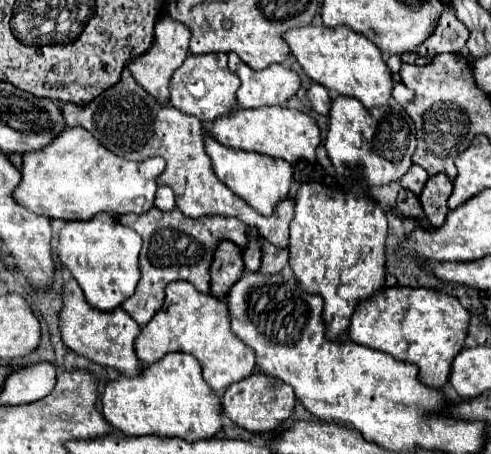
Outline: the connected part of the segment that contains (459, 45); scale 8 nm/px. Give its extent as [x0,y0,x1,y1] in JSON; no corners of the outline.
[417,7,469,57]

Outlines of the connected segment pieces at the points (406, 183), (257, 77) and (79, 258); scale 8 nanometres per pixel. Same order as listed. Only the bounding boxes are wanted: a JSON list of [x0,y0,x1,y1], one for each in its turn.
[[399,165,429,195],[229,53,301,109],[57,213,141,311]]

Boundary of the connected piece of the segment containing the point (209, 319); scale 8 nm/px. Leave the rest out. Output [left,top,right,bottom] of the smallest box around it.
[135,281,255,393]

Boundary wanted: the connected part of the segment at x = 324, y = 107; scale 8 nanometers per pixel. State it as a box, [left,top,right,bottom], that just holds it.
[307,83,331,115]

